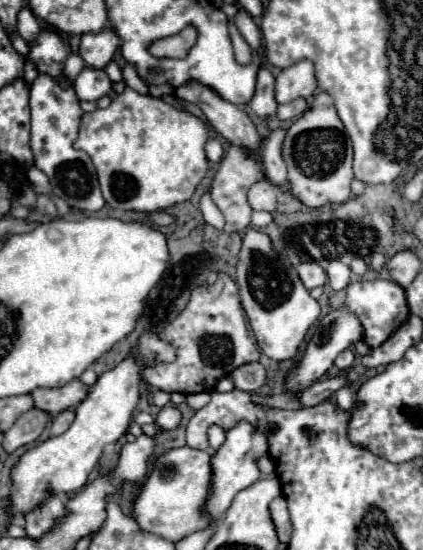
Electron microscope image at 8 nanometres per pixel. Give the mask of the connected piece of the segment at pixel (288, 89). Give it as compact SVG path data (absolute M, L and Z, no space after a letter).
M299 61L283 69L275 79L275 99L279 105L291 103L299 97L309 97L315 91L317 91L317 81L311 61Z

